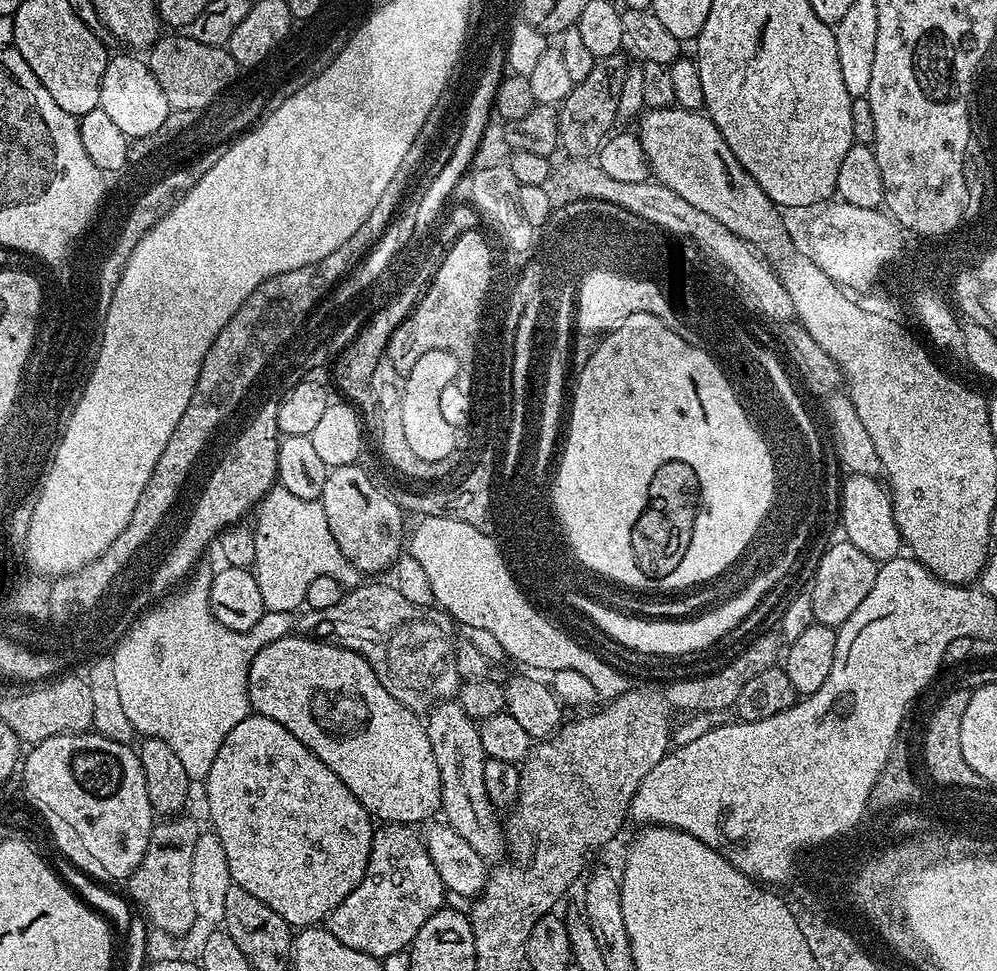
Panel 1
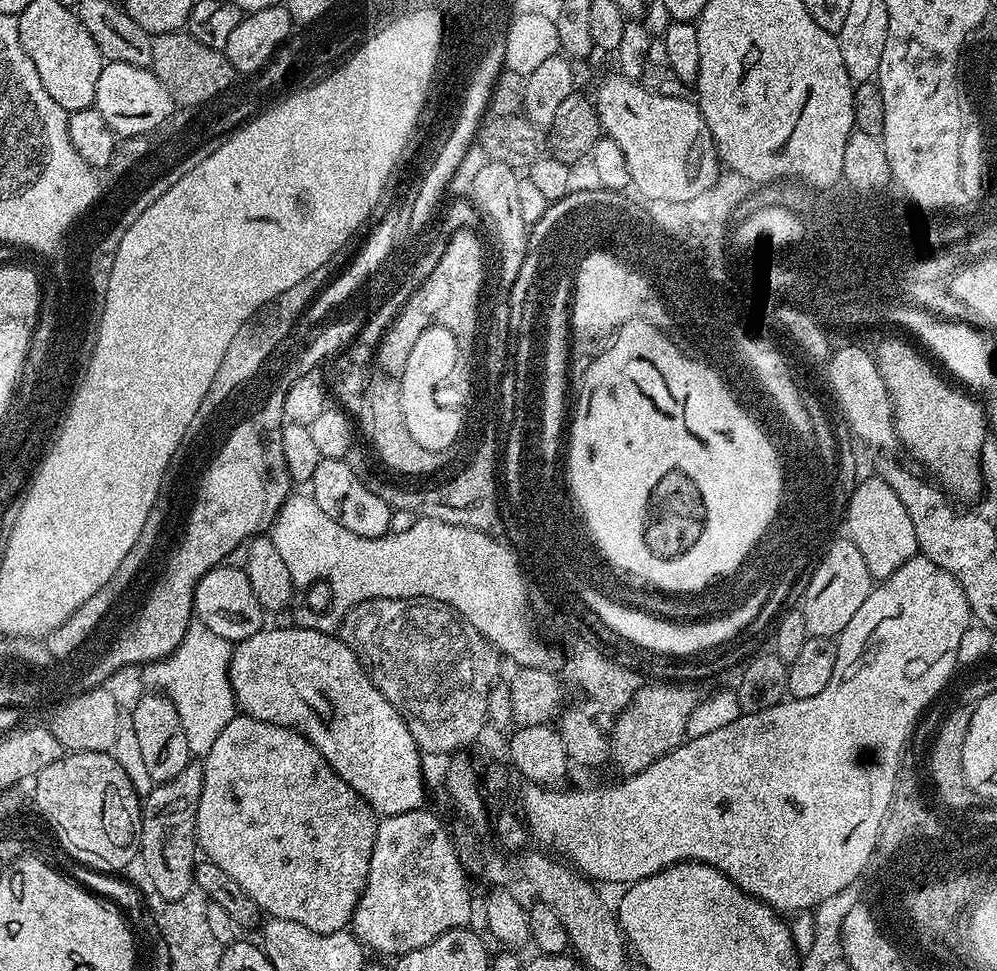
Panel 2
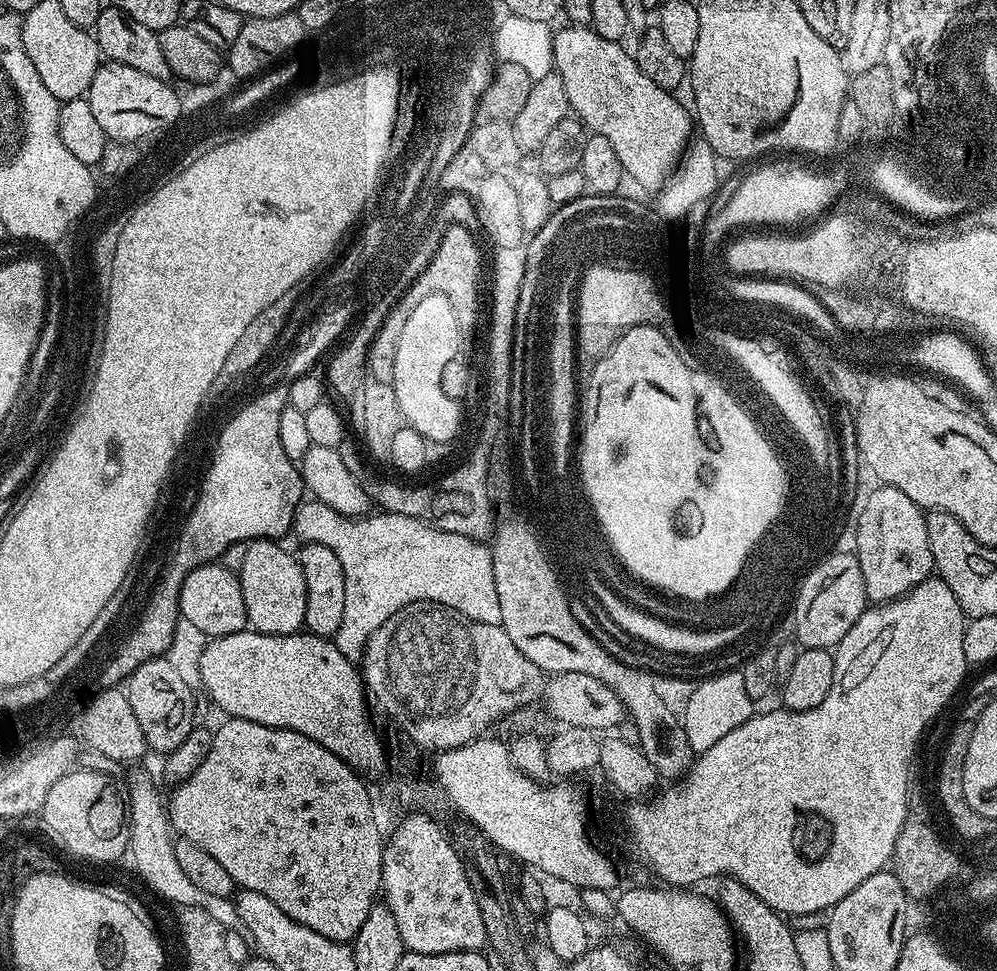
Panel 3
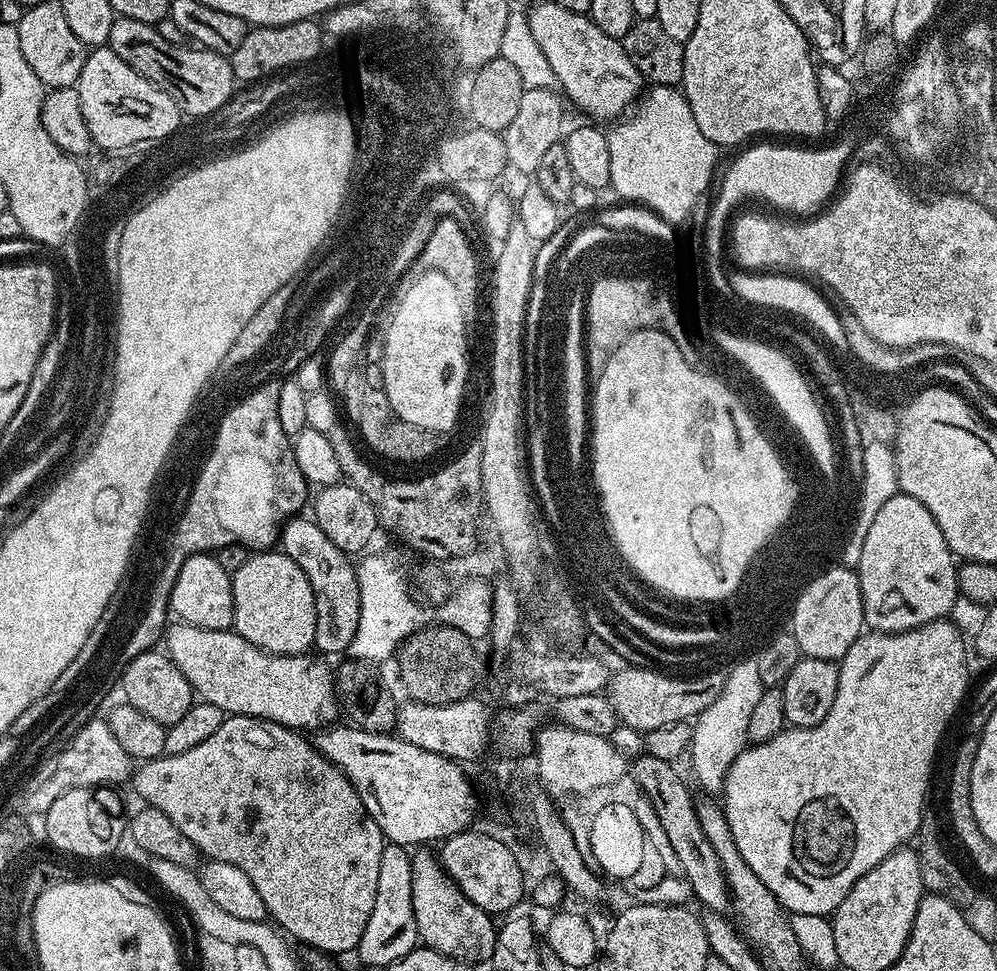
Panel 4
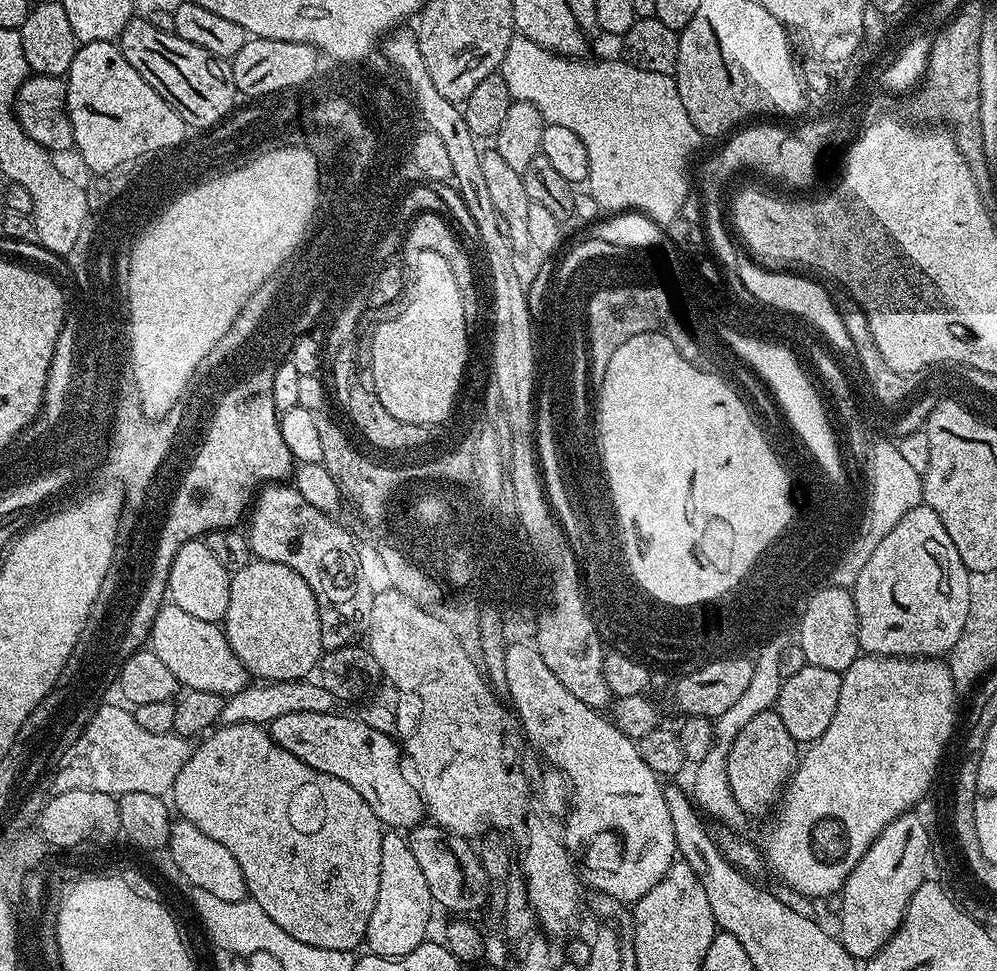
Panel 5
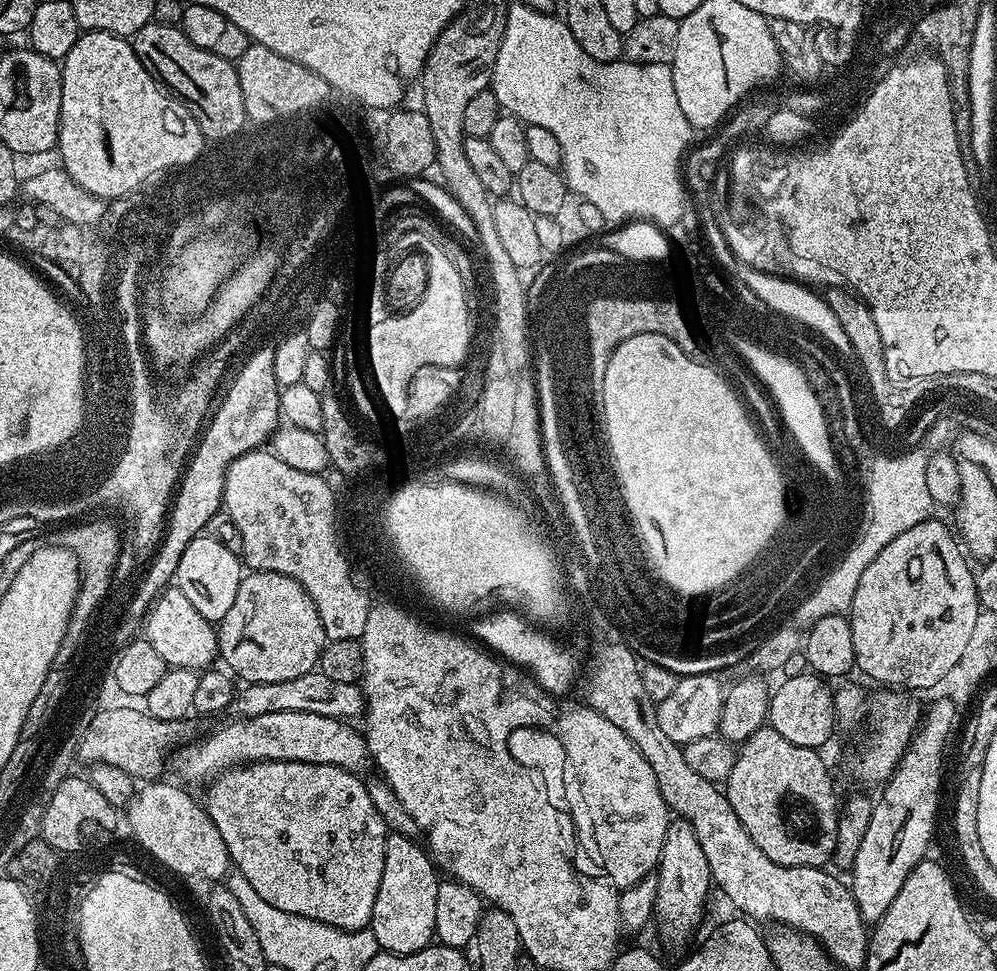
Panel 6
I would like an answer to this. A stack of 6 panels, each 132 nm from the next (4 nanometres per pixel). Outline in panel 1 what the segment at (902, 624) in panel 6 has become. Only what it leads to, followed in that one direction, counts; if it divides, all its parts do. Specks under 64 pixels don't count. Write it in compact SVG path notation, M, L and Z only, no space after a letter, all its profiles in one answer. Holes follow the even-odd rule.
M848 474L843 477L839 498L839 527L844 527L843 535L862 554L872 560L883 562L901 555L902 541L900 531L892 517L892 499L885 485L875 476ZM880 483L880 484L879 484Z

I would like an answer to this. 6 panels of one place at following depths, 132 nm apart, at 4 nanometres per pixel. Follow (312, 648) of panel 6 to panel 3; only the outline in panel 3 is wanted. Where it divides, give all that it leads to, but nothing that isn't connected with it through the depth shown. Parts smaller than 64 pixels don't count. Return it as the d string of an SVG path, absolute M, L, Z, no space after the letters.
M275 540L251 541L238 574L249 625L271 636L289 636L301 631L306 618L306 578L302 578L299 559L293 553L291 556L282 545Z

